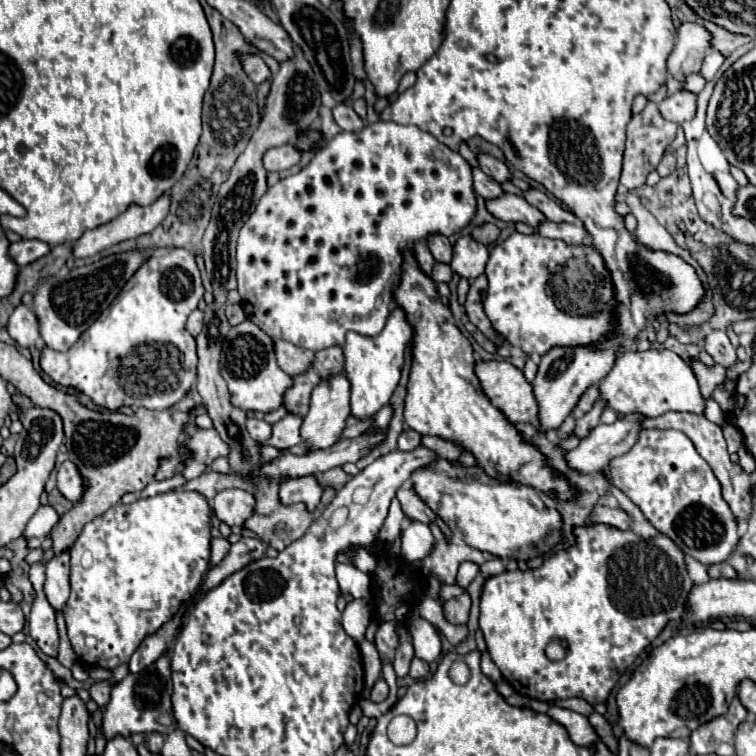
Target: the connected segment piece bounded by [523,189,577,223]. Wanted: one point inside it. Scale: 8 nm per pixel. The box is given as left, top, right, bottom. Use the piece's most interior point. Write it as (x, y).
(553, 211)

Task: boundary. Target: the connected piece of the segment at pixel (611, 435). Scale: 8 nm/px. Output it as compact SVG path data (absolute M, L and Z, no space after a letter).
M627 413L619 415L611 425L597 425L585 439L581 439L577 449L567 453L567 463L581 473L605 469L613 457L627 453L637 443L645 419L647 417L641 413Z

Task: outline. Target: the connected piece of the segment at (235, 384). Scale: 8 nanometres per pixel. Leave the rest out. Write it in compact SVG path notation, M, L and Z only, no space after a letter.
M249 319L231 327L231 331L227 333L221 357L221 371L229 385L233 405L245 411L263 411L263 413L275 411L283 405L285 393L293 387L291 375L283 373L283 369L279 369L277 365L273 337L267 335L261 327L257 327Z

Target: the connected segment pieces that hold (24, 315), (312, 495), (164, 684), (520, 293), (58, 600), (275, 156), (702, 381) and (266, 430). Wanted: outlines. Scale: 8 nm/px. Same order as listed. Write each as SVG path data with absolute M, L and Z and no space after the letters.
M19 305L7 323L9 335L21 347L31 347L39 341L39 319L29 305Z
M299 477L299 479L287 479L279 487L279 501L283 505L291 505L295 501L307 503L309 509L315 509L319 505L323 487L313 477Z
M167 655L157 659L141 673L137 675L131 673L119 683L115 683L111 689L111 699L105 707L103 723L101 723L101 731L105 739L107 741L111 741L113 737L129 739L135 733L153 733L153 731L159 731L161 735L171 733L177 727L173 709L171 709L171 691L173 691L173 685L171 685L171 669L169 669Z
M513 233L489 255L489 289L483 301L493 327L525 353L547 353L557 345L593 345L613 329L611 279L591 245L571 247L541 235Z
M63 551L59 557L53 557L47 563L45 595L55 611L65 609L69 599L69 553L67 551Z
M285 145L277 149L269 149L267 157L263 157L267 171L283 171L301 161L301 151L295 145Z
M693 361L693 371L697 375L697 381L699 381L699 387L705 399L711 397L715 385L721 385L727 381L727 369L721 365L715 365L713 369L709 369L701 361Z
M249 417L247 419L247 431L249 435L257 441L257 443L263 443L265 439L271 437L271 425L263 419L255 419L255 417Z

